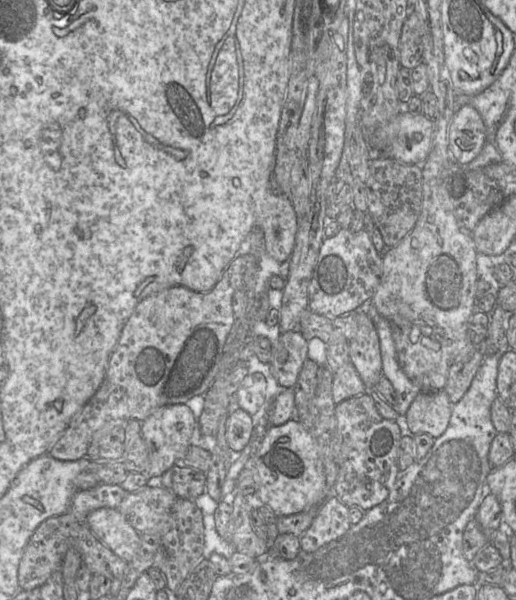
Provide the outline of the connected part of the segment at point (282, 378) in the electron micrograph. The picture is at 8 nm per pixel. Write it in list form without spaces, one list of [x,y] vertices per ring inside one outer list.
[[[300,331],[281,333],[272,344],[272,372],[281,388],[294,388],[305,360],[308,341]]]

